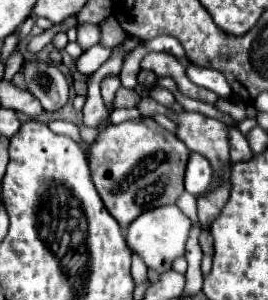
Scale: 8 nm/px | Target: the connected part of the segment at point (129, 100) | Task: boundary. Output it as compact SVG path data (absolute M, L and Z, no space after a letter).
M120 87L117 90L117 98L113 100L113 106L115 108L133 108L133 106L137 106L139 104L139 94L135 92L135 90L127 89L124 87Z

